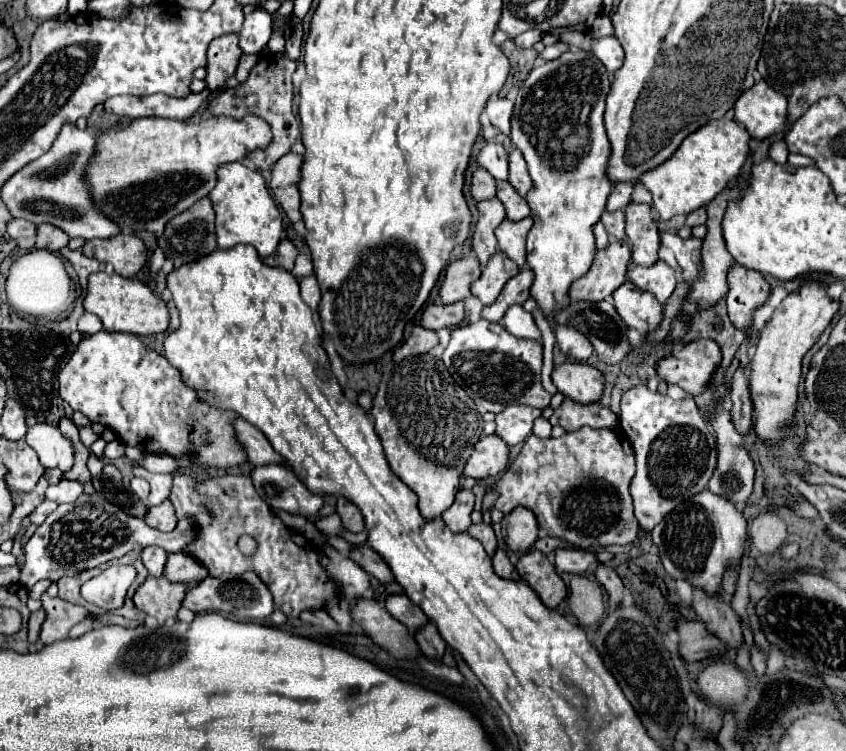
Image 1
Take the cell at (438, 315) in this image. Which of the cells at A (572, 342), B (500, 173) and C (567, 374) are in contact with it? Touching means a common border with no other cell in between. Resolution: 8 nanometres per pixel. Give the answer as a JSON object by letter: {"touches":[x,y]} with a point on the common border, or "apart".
{"A":"apart","B":"apart","C":"apart"}

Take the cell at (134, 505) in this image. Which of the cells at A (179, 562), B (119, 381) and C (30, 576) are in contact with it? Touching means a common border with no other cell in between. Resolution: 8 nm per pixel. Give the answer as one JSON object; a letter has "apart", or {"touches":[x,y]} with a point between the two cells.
{"A":"apart","B":"apart","C":{"touches":[118,506]}}

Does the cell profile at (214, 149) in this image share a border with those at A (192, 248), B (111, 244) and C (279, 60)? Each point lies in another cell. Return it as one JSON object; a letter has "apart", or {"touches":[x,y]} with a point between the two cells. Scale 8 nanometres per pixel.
{"A":{"touches":[180,213]},"B":{"touches":[128,234]},"C":{"touches":[243,117]}}

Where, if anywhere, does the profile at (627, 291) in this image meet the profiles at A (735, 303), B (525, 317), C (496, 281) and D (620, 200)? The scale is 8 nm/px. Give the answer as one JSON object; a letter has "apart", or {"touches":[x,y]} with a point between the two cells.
{"A":"apart","B":"apart","C":"apart","D":"apart"}

